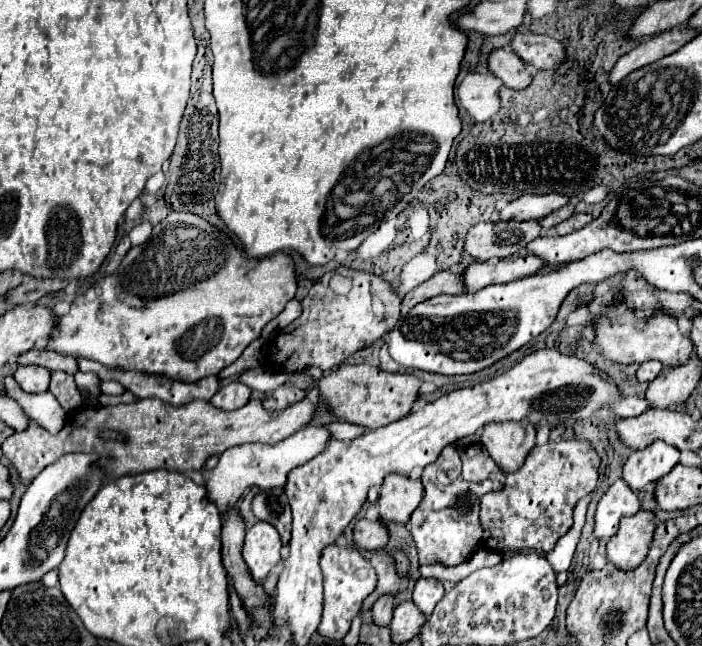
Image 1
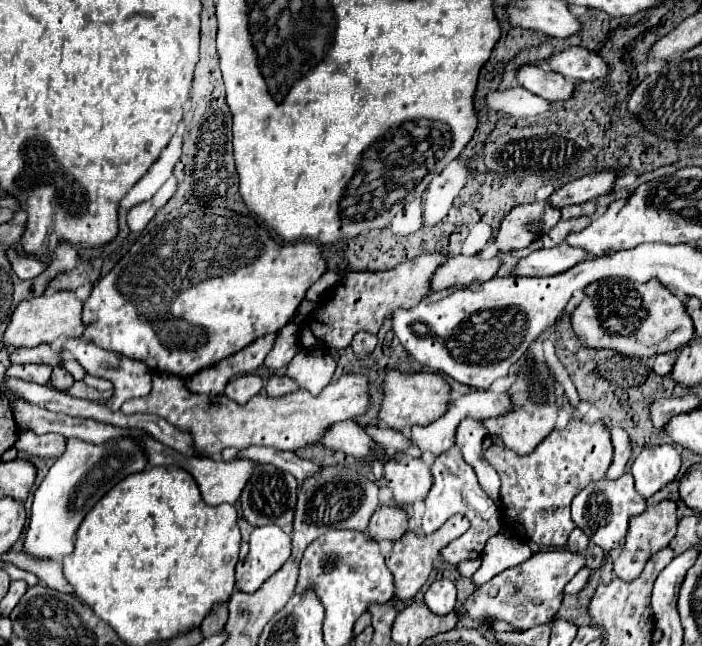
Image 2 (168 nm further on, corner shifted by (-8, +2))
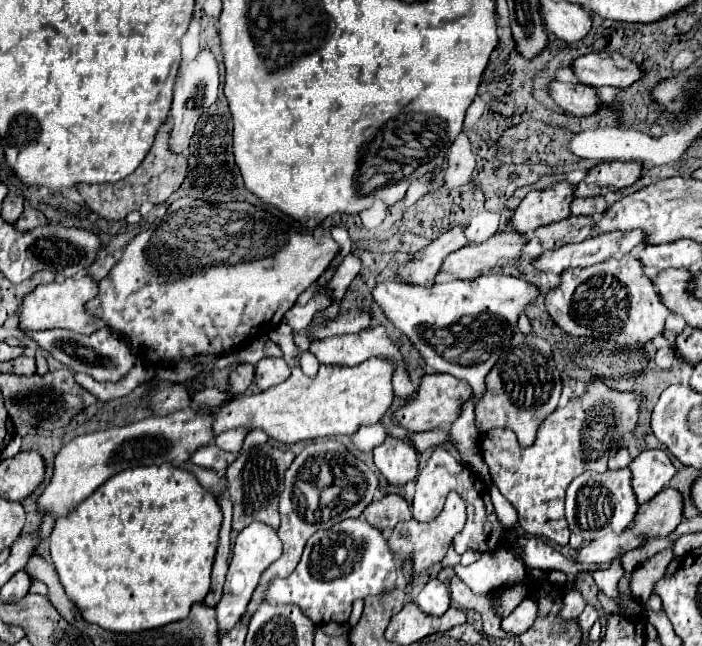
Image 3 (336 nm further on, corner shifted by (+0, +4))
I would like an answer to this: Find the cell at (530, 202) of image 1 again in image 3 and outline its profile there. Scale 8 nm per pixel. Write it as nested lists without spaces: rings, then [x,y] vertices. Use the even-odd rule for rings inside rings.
[[[602,162],[592,168],[582,182],[576,184],[576,196],[600,196],[622,188],[632,186],[636,180],[642,178],[642,164],[640,162]]]

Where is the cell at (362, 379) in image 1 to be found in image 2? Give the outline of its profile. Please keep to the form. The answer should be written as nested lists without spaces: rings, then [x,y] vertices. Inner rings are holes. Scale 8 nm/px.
[[[384,370],[384,400],[378,410],[378,424],[388,426],[392,430],[408,428],[414,424],[428,424],[432,418],[440,418],[448,406],[450,386],[440,374],[416,372],[404,374],[400,370]]]

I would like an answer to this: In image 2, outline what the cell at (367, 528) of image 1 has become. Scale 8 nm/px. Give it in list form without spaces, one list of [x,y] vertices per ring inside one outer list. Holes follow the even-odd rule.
[[[380,506],[372,514],[366,530],[374,540],[398,540],[408,530],[406,512],[398,506]]]

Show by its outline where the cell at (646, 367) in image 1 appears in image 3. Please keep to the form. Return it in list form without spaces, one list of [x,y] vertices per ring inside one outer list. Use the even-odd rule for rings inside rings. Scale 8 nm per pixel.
[[[660,348],[656,352],[656,364],[660,368],[670,368],[672,362],[674,362],[674,358],[676,358],[676,352],[672,348]]]

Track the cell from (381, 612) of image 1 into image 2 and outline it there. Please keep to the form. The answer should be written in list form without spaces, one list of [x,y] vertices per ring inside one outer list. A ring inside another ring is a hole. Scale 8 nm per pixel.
[[[460,514],[452,516],[446,520],[446,524],[442,528],[438,528],[434,534],[426,536],[426,534],[414,534],[414,532],[406,532],[402,538],[398,538],[394,542],[394,548],[386,554],[386,566],[388,570],[394,574],[394,598],[396,600],[410,600],[414,598],[414,594],[424,586],[424,582],[428,580],[434,562],[438,558],[438,552],[444,548],[444,544],[448,544],[450,540],[458,538],[460,534],[464,534],[464,530],[468,528],[468,520]]]

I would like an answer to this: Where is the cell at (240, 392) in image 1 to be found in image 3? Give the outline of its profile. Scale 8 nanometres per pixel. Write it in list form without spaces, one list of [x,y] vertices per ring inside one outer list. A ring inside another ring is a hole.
[[[238,364],[230,374],[230,394],[244,392],[254,380],[254,366],[252,364]]]

